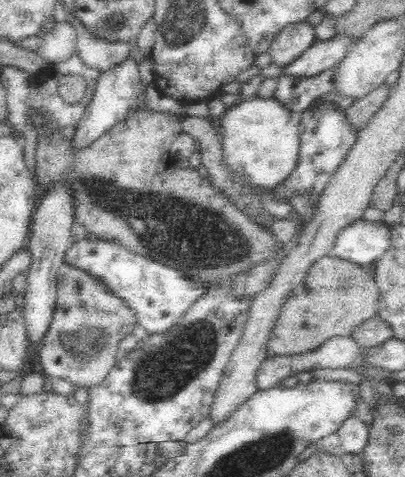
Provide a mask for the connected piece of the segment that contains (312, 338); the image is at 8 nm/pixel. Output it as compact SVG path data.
M331 255L317 259L304 281L284 302L266 356L301 353L316 348L331 336L350 335L356 325L377 315L379 298L372 268Z

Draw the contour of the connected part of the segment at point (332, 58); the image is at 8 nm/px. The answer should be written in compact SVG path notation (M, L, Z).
M336 36L326 41L315 40L312 46L286 65L282 72L284 75L296 78L318 76L324 70L333 68L337 60L346 54L350 42L352 40L340 39Z

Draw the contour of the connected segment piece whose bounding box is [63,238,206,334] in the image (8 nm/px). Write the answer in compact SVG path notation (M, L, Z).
M104 238L94 240L76 240L64 252L64 265L82 270L82 273L90 274L102 283L112 296L120 298L130 310L135 313L137 322L140 323L148 334L164 332L174 324L194 302L206 294L206 286L200 283L194 283L186 279L185 274L170 268L170 266L158 262L150 257L144 257L133 254L130 249L116 242L107 242Z

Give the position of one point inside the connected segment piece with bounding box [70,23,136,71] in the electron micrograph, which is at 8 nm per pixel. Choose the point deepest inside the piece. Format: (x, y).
(103, 55)

